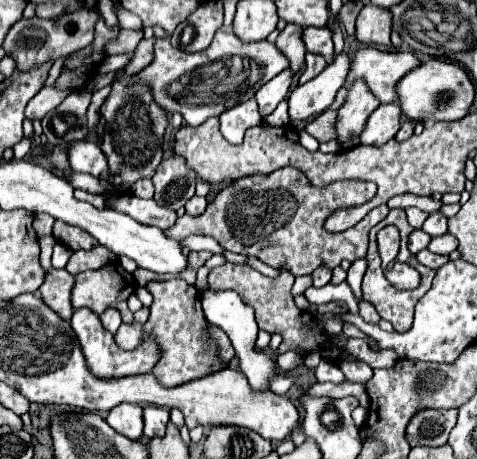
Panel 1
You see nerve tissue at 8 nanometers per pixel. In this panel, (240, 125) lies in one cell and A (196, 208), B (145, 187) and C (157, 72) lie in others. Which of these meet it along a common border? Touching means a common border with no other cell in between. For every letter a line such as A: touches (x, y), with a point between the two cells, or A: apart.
A: apart
B: apart
C: touches (236, 105)

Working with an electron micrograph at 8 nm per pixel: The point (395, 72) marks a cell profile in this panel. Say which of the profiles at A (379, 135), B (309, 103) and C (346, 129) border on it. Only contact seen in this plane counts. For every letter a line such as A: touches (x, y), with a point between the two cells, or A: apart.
A: touches (389, 102)
B: touches (349, 71)
C: touches (368, 87)

